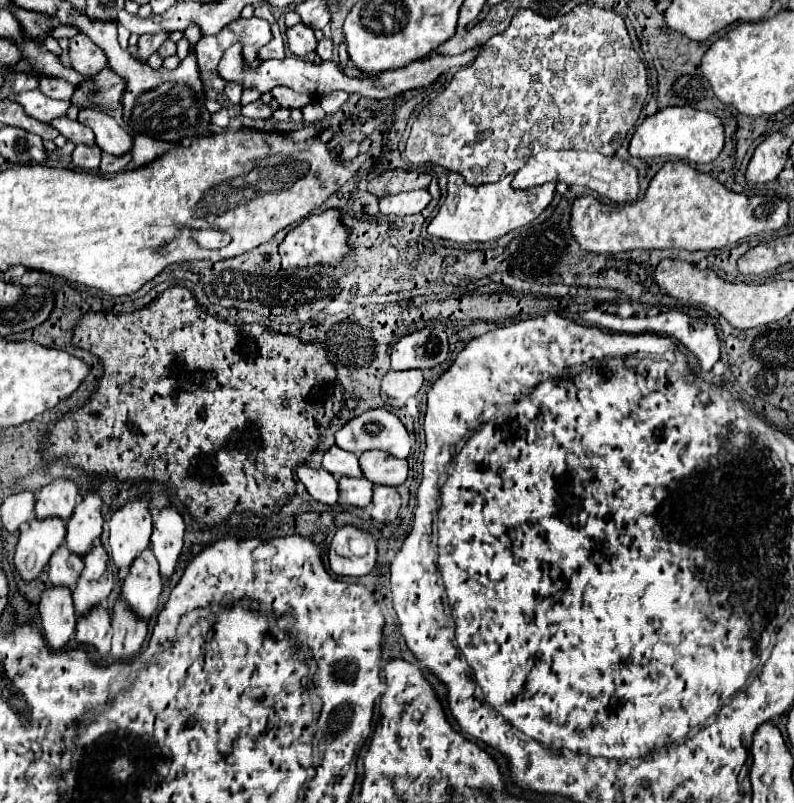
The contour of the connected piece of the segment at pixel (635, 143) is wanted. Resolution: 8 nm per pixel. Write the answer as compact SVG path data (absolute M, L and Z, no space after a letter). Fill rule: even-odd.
M665 107L655 115L643 119L643 123L635 129L629 153L633 157L651 159L651 157L675 157L687 163L711 163L723 149L723 123L717 115L707 111L697 111L691 107Z

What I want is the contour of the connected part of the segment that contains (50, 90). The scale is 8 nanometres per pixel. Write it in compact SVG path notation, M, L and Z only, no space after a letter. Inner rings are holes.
M39 77L39 89L43 95L51 97L51 99L71 99L75 87L73 85L67 85L67 81L61 81L61 79L49 79L49 77Z

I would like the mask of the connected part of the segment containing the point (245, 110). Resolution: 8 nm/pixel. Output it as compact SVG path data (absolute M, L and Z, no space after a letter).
M259 99L259 101L253 101L253 103L245 105L245 107L241 107L241 115L245 115L245 117L261 117L261 119L269 119L269 117L273 115L273 111L271 111L269 105L265 105L265 103Z

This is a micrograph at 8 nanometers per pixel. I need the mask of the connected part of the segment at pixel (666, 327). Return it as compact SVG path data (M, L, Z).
M587 311L581 315L583 323L587 325L595 325L595 327L601 327L601 329L607 329L607 331L619 331L619 333L657 333L657 335L667 335L667 337L673 337L677 341L681 341L701 363L701 369L703 371L709 371L717 361L719 361L719 355L721 355L721 345L719 345L719 335L717 335L717 329L713 323L709 321L703 321L701 317L691 317L687 313L681 313L681 311L663 311L655 317L619 317L615 313L607 313L607 311Z

